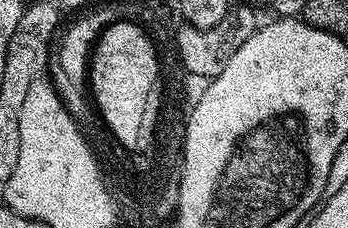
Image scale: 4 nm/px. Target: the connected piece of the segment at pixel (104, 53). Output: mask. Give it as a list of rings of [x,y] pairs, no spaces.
[[[120,20],[105,28],[91,51],[87,77],[91,95],[96,95],[94,108],[99,119],[108,116],[103,127],[111,130],[118,139],[124,140],[124,144],[134,146],[138,146],[138,138],[144,136],[148,88],[157,87],[156,75],[160,72],[152,57],[152,40],[143,31],[145,29],[139,23],[130,20]]]

